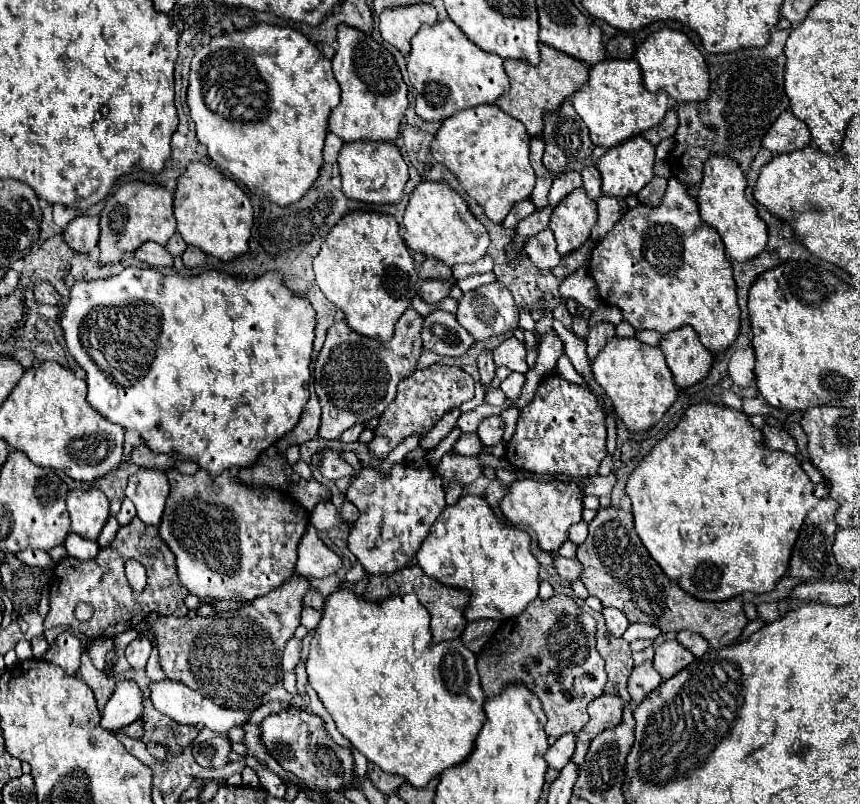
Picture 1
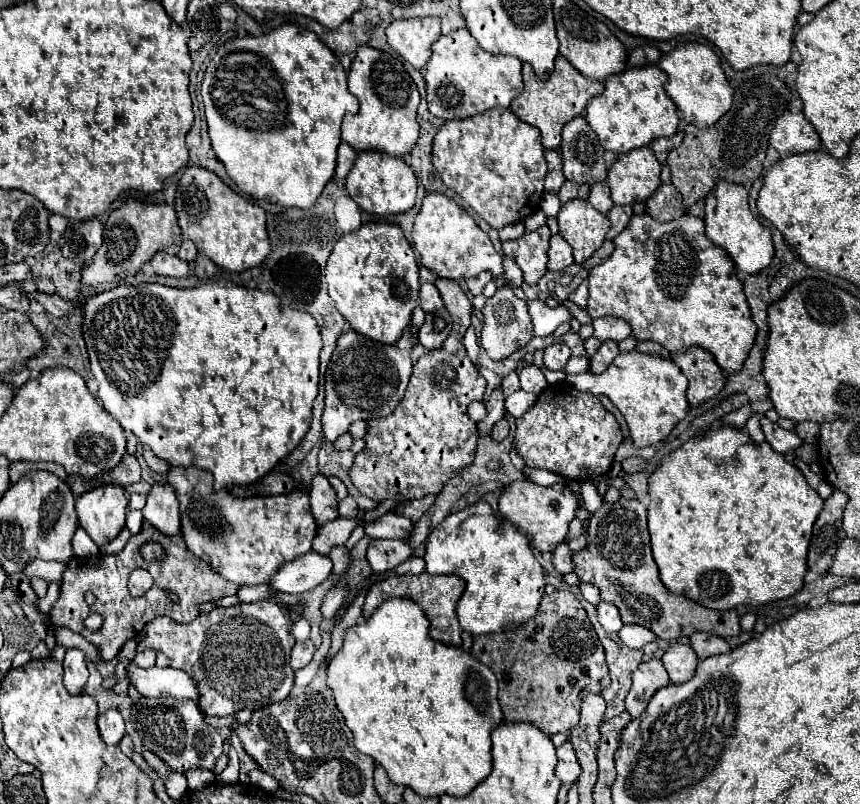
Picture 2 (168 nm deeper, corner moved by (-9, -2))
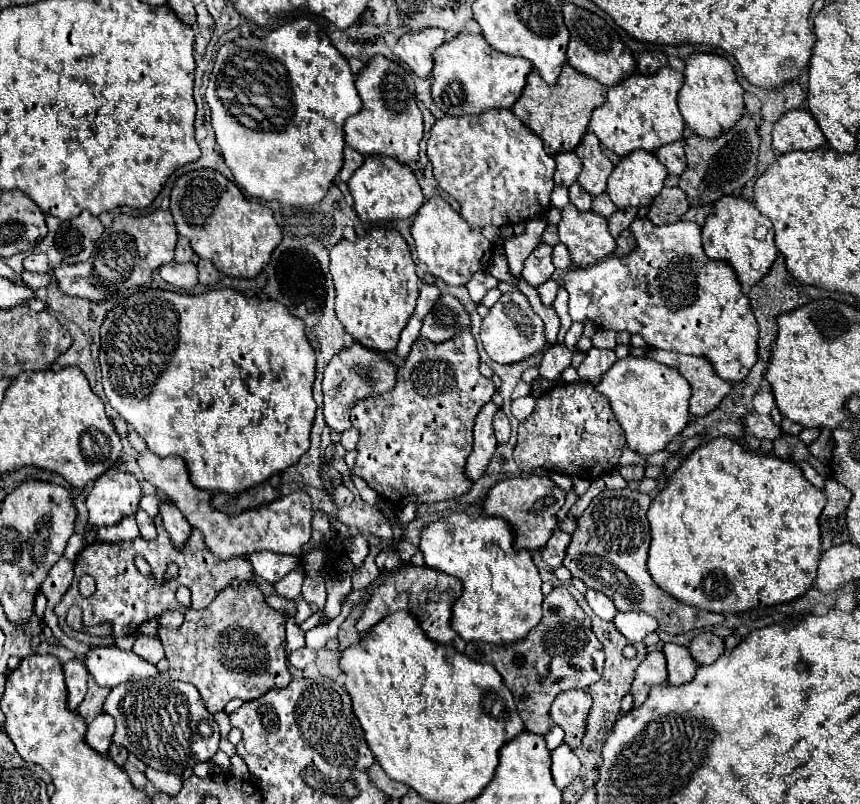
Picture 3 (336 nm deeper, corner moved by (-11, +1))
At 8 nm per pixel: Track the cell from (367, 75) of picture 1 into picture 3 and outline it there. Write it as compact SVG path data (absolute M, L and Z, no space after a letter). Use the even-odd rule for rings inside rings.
M372 57L372 61L368 61L368 65L356 75L356 89L364 107L344 123L346 145L364 155L388 155L400 163L416 161L424 125L414 97L412 71L386 57Z

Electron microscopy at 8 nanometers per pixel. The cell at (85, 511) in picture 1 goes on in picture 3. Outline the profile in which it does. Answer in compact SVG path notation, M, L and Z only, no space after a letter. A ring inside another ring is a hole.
M110 469L86 495L86 507L90 513L88 523L92 527L116 525L124 517L136 513L140 497L140 483L134 475L120 469Z

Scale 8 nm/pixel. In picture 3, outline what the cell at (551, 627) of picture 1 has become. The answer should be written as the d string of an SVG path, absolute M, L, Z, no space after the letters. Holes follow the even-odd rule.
M554 587L542 603L544 609L544 617L542 621L528 633L528 639L520 639L514 645L488 645L488 643L480 643L480 641L472 641L466 645L466 655L472 659L480 659L484 663L494 665L494 669L502 675L504 685L512 691L514 701L516 701L516 709L520 713L520 719L524 721L526 731L538 733L538 735L546 735L550 731L550 727L554 725L548 709L552 707L552 701L566 689L586 689L592 683L600 681L602 677L602 667L604 667L604 649L598 641L598 637L594 635L592 627L590 627L590 617L578 607L576 599L570 595L568 589L564 587ZM520 677L520 679L518 679ZM514 679L520 683L518 689L514 689Z

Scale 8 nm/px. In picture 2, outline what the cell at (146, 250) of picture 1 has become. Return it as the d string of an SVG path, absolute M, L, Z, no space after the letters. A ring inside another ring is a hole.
M158 252L150 264L152 264L154 272L160 276L170 276L170 278L186 278L188 276L188 264L166 252Z

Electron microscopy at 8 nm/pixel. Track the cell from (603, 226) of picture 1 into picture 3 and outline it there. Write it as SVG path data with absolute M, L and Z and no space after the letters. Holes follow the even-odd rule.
M624 207L624 209L618 209L612 217L608 217L608 227L610 227L612 237L618 237L620 231L628 229L628 225L634 221L636 213L638 213L636 207Z

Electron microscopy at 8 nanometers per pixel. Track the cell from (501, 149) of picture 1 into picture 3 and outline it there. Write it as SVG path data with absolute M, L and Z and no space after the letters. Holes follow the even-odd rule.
M510 109L464 117L444 115L430 131L428 159L438 185L462 205L460 215L470 225L514 225L550 209L556 163L544 153L540 137L522 125Z

